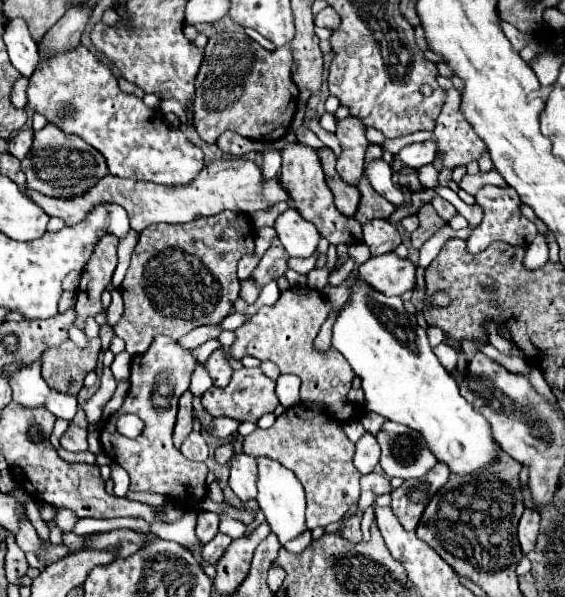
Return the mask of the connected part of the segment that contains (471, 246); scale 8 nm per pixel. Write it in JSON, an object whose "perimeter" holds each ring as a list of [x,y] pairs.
{"perimeter":[[[486,185],[476,193],[476,203],[480,203],[484,207],[484,219],[478,225],[478,229],[468,237],[466,241],[466,249],[468,251],[484,251],[492,241],[504,241],[504,243],[518,243],[522,247],[528,247],[538,229],[532,221],[528,221],[522,213],[520,213],[520,197],[514,189],[504,189],[504,187],[494,187],[494,185]]]}

